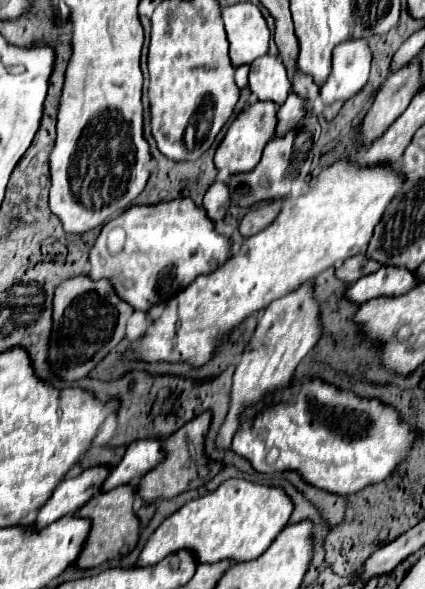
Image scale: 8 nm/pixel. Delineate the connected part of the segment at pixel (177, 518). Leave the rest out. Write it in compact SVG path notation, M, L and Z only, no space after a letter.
M227 479L215 491L189 501L167 517L145 543L137 565L153 565L179 549L191 549L199 563L215 563L227 557L235 563L257 559L287 527L291 513L293 501L283 487Z

